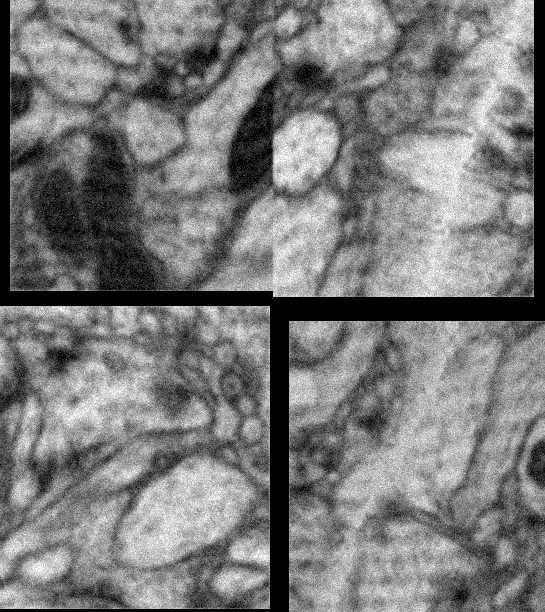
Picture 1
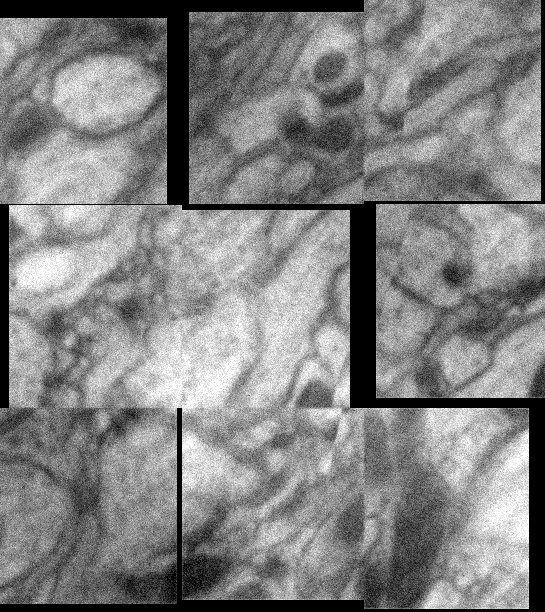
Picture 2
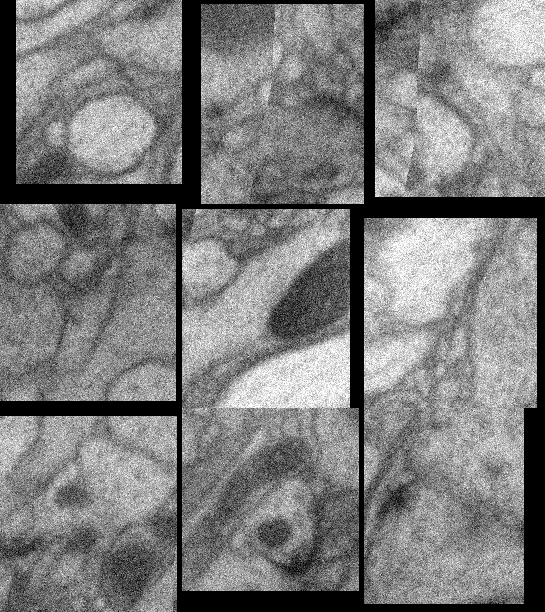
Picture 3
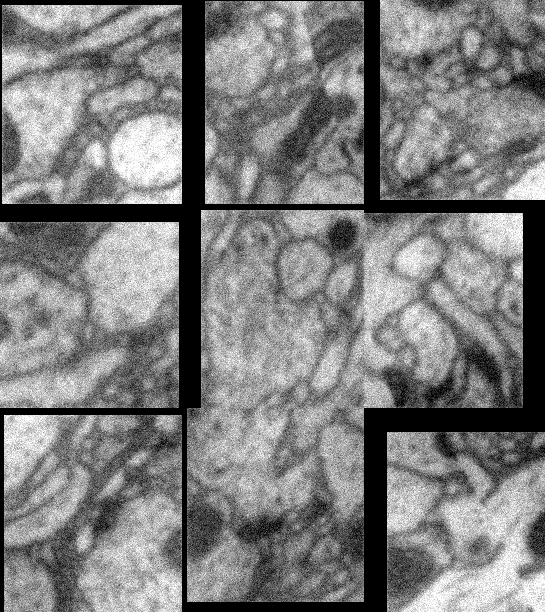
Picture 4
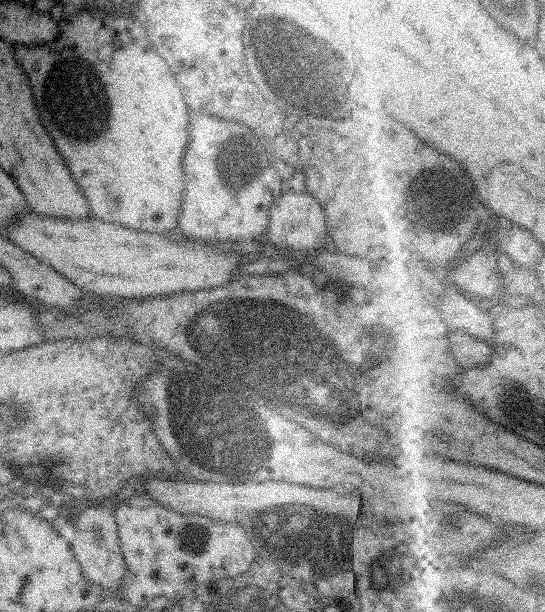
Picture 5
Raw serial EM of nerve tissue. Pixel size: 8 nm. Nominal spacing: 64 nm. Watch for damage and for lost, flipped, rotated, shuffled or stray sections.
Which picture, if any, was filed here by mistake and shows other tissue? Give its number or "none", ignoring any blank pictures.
5

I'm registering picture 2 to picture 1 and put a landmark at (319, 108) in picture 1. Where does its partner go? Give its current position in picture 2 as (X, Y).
(137, 59)

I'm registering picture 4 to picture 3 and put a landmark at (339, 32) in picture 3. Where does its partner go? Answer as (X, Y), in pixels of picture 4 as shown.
(537, 16)

